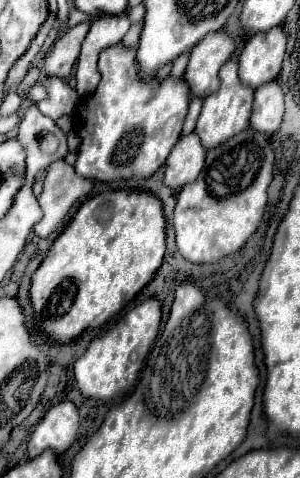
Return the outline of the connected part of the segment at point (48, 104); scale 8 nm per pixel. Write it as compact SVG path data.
M45 77L41 81L41 85L47 89L47 99L37 103L43 115L57 121L63 115L73 115L75 113L75 107L79 103L79 95L63 79Z

